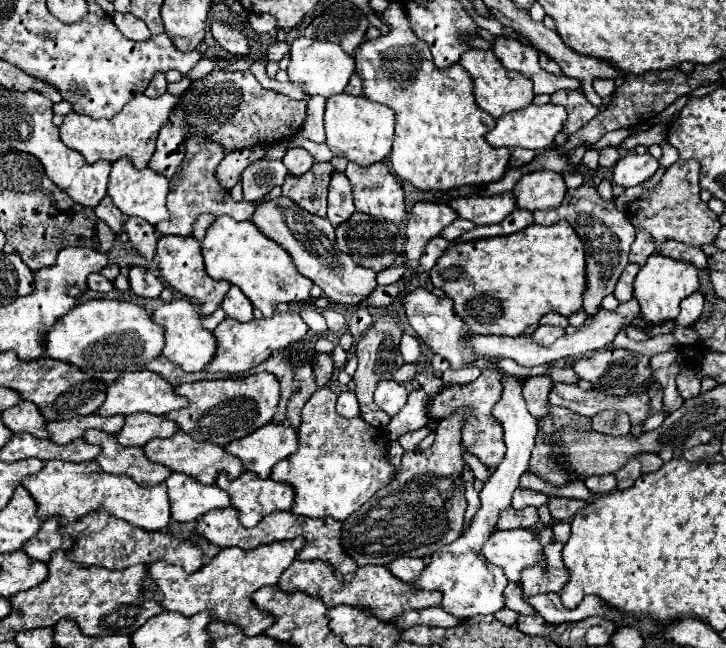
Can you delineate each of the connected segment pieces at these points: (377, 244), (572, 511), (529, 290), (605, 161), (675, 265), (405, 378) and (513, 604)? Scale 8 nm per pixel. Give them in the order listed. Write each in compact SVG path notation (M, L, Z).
M354 213L350 221L342 223L336 229L336 241L338 241L338 249L348 253L356 265L368 267L376 273L392 267L396 257L404 251L404 233L398 225L388 223L384 219L372 219L370 215L364 213Z
M550 497L548 509L552 513L554 521L570 521L586 503L578 499L566 499L566 497Z
M560 221L550 227L530 225L518 233L506 237L488 237L468 243L452 243L436 265L430 269L430 281L440 287L446 297L452 297L454 311L464 319L468 329L476 335L508 335L518 337L526 327L536 325L548 311L556 311L564 317L576 313L582 307L586 287L586 259L584 245L570 227L568 221Z
M604 147L604 149L600 149L598 165L600 165L600 167L610 169L610 167L614 167L614 165L616 165L618 157L620 157L620 155L618 155L618 149L616 149L616 147Z
M658 253L648 257L646 265L638 271L636 281L634 281L634 297L640 303L640 317L648 321L650 325L656 325L668 319L676 319L676 315L680 313L682 299L690 297L698 289L700 289L700 281L698 281L696 267L684 261L676 261L676 259L658 255Z
M408 363L408 365L402 365L402 367L392 375L392 379L396 379L396 383L408 383L408 381L412 381L412 377L416 375L416 371L418 371L416 363Z
M508 583L506 589L504 589L504 601L506 601L506 607L516 611L516 613L536 613L530 605L526 605L526 601L522 599L522 589L516 585L516 583Z

